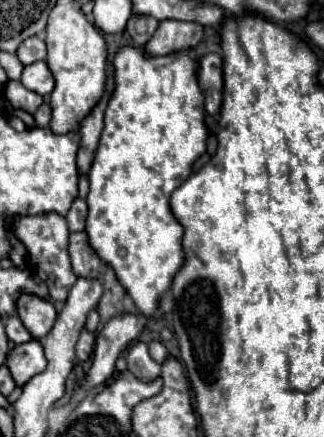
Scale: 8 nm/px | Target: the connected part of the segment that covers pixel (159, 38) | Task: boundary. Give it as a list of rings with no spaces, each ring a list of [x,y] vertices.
[[[162,20],[156,34],[144,44],[146,56],[168,56],[174,52],[196,48],[202,40],[202,26],[196,22]]]

